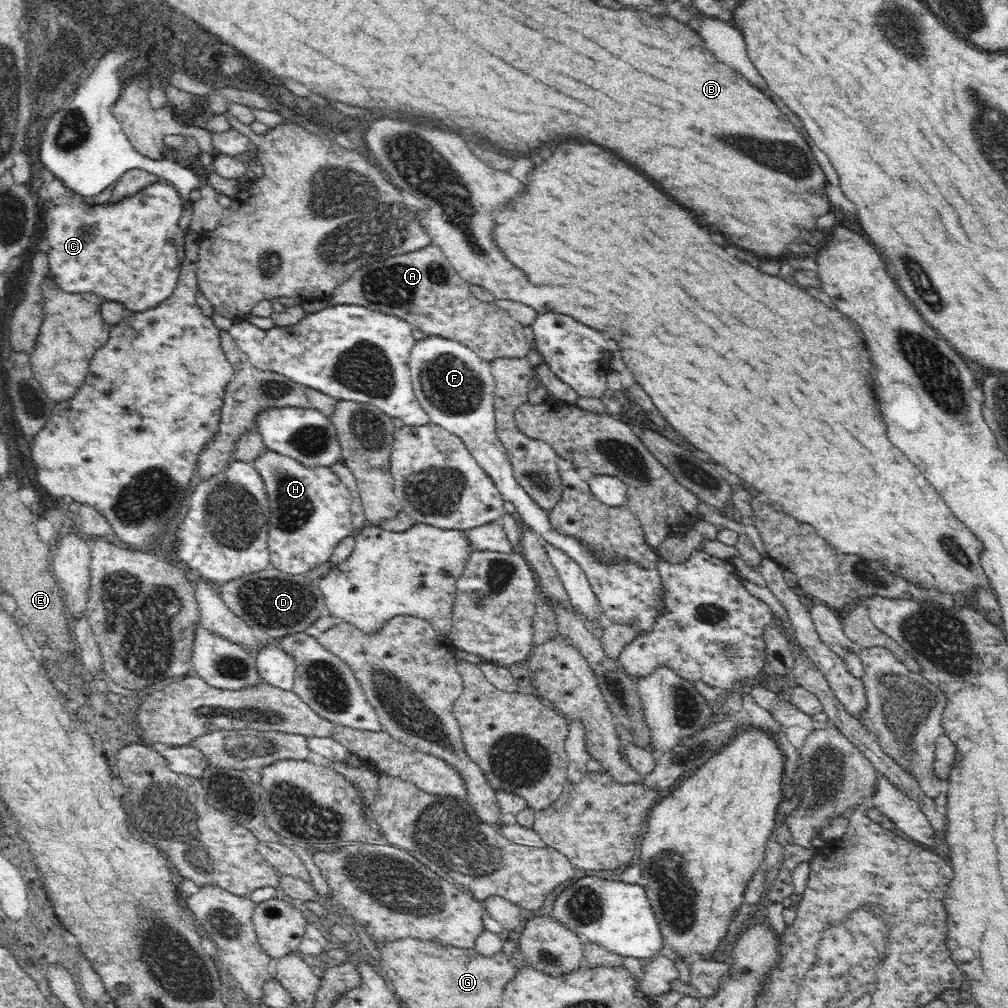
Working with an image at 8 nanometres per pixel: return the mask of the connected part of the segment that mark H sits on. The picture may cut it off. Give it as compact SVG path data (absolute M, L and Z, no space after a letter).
M267 449L253 460L254 468L263 478L269 494L271 517L269 518L269 550L270 560L274 568L291 575L309 574L313 568L330 560L332 551L347 536L357 533L352 521L352 499L348 487L336 476L329 467L302 466L296 459L288 455L278 454Z

